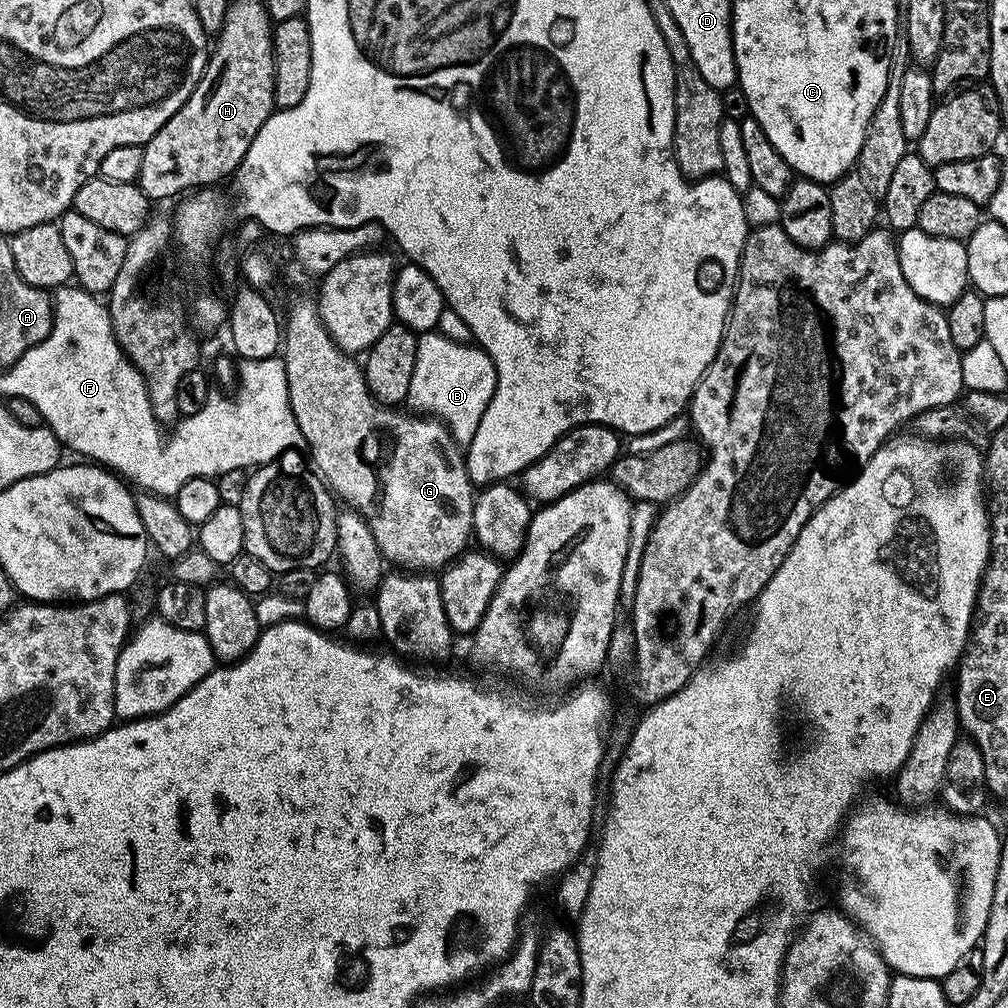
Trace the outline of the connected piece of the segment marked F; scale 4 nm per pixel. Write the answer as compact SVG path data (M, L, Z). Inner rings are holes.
M79 286L55 289L55 316L52 321L52 332L41 344L36 344L29 352L25 353L24 357L10 369L12 384L16 387L16 389L14 389L14 395L18 398L26 398L26 402L34 402L34 406L38 406L38 410L42 414L45 425L52 430L53 434L57 436L65 449L69 450L69 448L73 448L73 450L80 455L77 457L87 458L89 461L95 462L97 465L103 466L113 473L119 474L135 485L137 489L140 487L140 490L143 490L145 493L161 498L175 498L182 490L182 486L186 486L186 482L190 482L191 480L219 478L222 474L230 474L230 470L252 470L257 466L268 466L273 462L276 462L276 459L278 459L283 452L300 449L303 451L307 447L305 435L302 434L301 427L298 426L297 419L294 417L293 407L290 405L290 382L286 378L286 366L284 365L283 359L273 358L270 360L243 361L238 372L238 385L240 384L241 389L238 392L236 404L232 400L213 398L202 414L194 414L193 416L181 419L179 423L175 425L174 431L176 431L176 437L169 442L168 449L164 449L164 444L160 441L162 425L156 421L156 415L150 406L150 394L146 390L146 382L142 378L140 371L127 360L124 356L124 351L118 346L116 335L112 329L112 313L108 311L103 303L100 303L101 301L93 296L91 292L86 292Z

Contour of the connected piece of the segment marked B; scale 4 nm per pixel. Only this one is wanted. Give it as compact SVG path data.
M439 332L421 333L417 340L417 361L405 403L415 415L445 423L456 443L467 448L477 437L478 427L497 393L496 364L484 349L448 339Z

